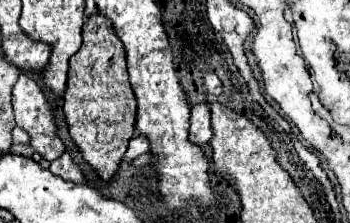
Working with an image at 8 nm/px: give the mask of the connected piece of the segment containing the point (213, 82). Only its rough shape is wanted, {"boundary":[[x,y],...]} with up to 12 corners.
{"boundary":[[214,73],[204,75],[204,89],[212,95],[222,93],[222,83]]}

